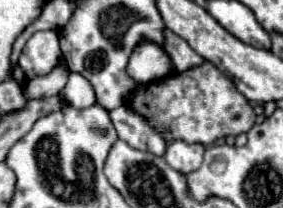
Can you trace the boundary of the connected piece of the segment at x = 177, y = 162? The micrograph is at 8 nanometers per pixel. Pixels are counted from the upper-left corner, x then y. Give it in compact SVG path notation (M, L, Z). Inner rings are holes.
M175 139L175 141L167 143L163 159L173 169L177 169L179 173L187 175L187 173L199 169L199 165L203 161L203 151L205 151L205 147L201 143L193 143L191 145L191 143L185 143L181 139Z

